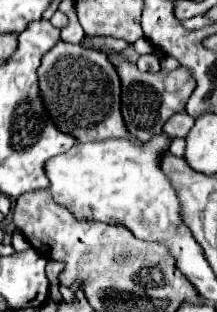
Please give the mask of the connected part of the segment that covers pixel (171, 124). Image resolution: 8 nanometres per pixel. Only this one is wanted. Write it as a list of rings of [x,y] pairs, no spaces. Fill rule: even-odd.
[[[180,112],[176,116],[172,116],[166,124],[164,124],[164,132],[170,136],[170,138],[186,138],[186,134],[190,132],[194,124],[194,118],[188,116],[186,112]]]

